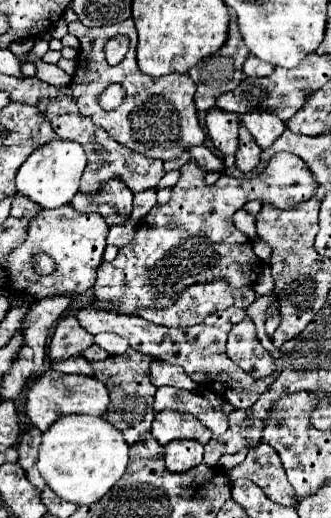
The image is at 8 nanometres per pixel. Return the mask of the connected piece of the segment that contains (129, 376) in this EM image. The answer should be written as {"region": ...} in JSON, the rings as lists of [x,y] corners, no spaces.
{"region":[[[128,348],[120,356],[108,356],[102,362],[92,362],[94,378],[98,378],[108,388],[108,394],[110,394],[110,406],[108,406],[110,412],[104,418],[112,426],[128,426],[126,430],[122,430],[128,444],[134,444],[144,432],[150,432],[150,426],[154,420],[152,402],[154,402],[156,386],[150,382],[152,360],[154,360],[154,356]]]}

